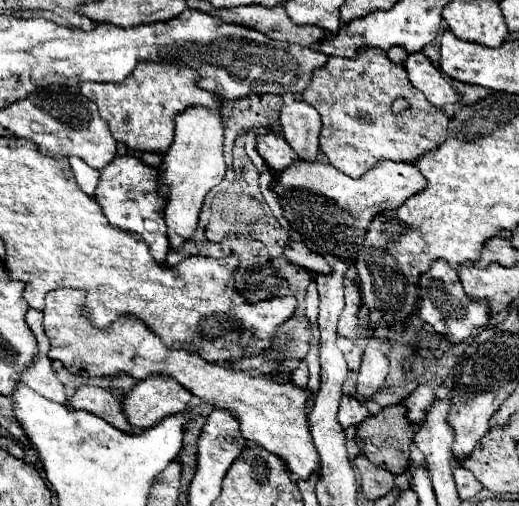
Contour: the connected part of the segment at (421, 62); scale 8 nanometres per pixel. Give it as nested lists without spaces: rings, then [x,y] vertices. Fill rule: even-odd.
[[[422,52],[410,54],[404,62],[404,68],[408,72],[412,86],[424,92],[428,102],[432,102],[434,106],[442,108],[444,104],[458,100],[456,92],[450,88],[444,74],[440,74],[440,70]]]

